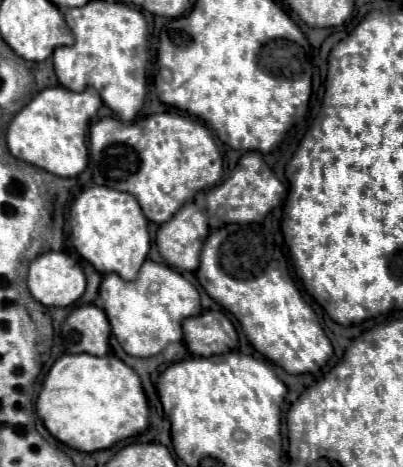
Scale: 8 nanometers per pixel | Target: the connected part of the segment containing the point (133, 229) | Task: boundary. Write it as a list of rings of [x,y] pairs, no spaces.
[[[93,185],[85,189],[71,205],[70,239],[79,256],[91,263],[99,273],[117,273],[125,281],[133,281],[149,253],[149,229],[139,203],[131,193],[119,193]]]

